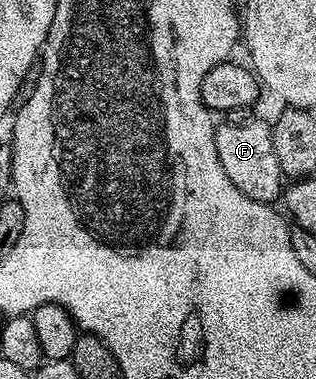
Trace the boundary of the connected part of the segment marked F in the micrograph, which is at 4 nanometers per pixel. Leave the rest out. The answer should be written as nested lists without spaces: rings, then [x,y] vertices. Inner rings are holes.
[[[240,121],[237,125],[220,125],[216,131],[218,147],[218,163],[222,163],[222,171],[230,175],[230,183],[242,191],[242,195],[250,195],[250,199],[272,203],[281,196],[282,174],[278,167],[278,155],[274,155],[274,139],[272,126],[264,121]]]

